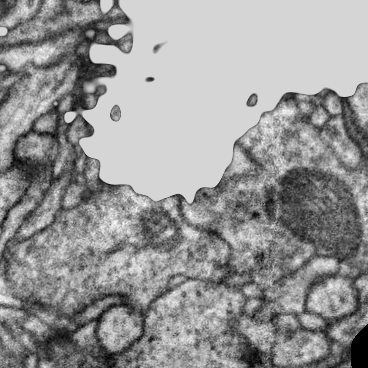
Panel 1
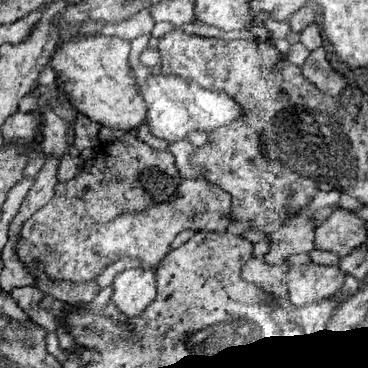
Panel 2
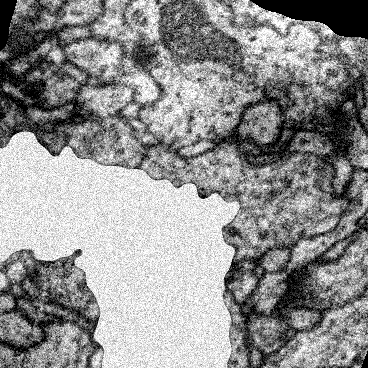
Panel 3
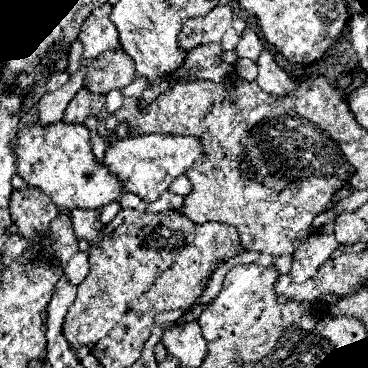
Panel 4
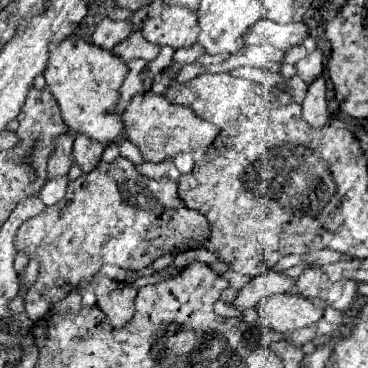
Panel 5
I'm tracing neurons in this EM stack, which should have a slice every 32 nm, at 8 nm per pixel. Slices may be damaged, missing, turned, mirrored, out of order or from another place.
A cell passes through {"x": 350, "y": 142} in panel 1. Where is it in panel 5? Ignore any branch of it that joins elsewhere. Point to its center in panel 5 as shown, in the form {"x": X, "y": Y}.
{"x": 315, "y": 110}

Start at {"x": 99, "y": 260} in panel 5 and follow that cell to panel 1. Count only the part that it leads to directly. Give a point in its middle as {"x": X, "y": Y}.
{"x": 128, "y": 240}

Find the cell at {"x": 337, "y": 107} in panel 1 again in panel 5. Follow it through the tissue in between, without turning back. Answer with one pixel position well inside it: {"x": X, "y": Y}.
{"x": 307, "y": 68}

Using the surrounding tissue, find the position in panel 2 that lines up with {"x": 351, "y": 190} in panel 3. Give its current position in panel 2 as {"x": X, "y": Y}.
{"x": 24, "y": 264}

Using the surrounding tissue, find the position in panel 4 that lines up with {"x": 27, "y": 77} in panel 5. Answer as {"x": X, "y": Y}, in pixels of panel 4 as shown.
{"x": 1, "y": 182}

